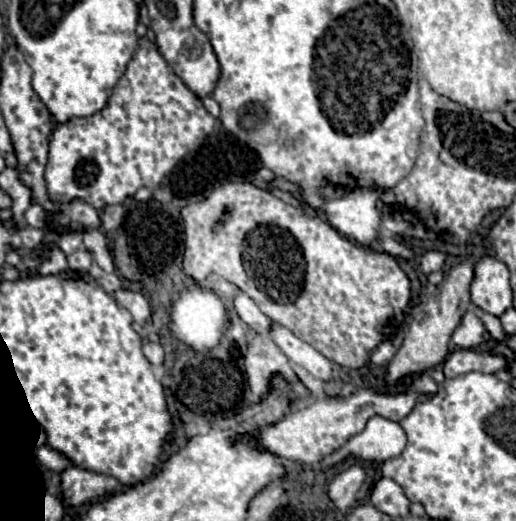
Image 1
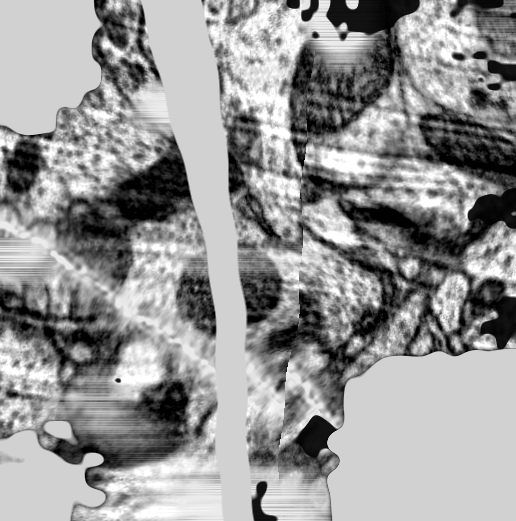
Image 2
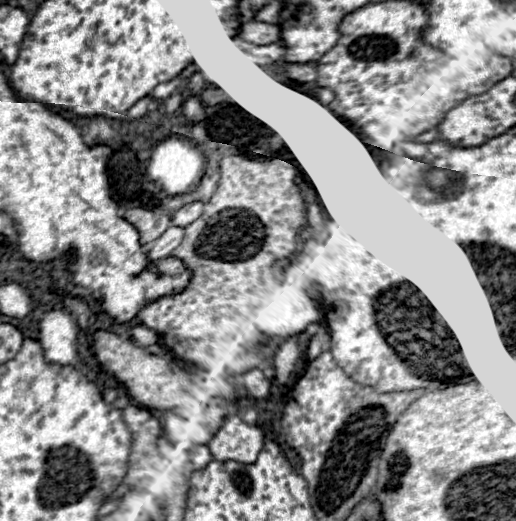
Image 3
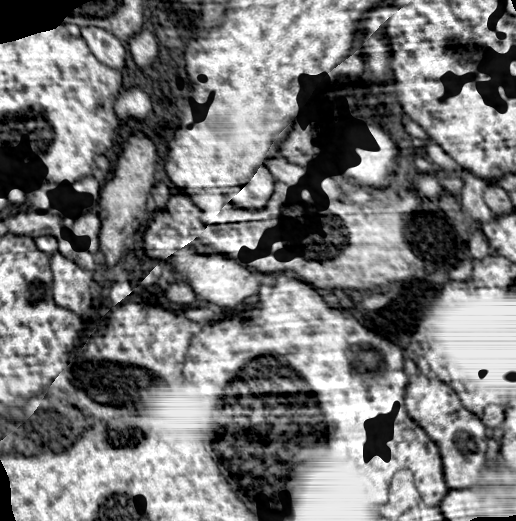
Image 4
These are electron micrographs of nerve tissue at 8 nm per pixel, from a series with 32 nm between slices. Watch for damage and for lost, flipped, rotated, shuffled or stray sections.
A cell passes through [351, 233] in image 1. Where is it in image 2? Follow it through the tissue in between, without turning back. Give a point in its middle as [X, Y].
[325, 221]

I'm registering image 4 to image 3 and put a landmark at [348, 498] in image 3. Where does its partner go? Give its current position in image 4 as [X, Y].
[89, 398]

